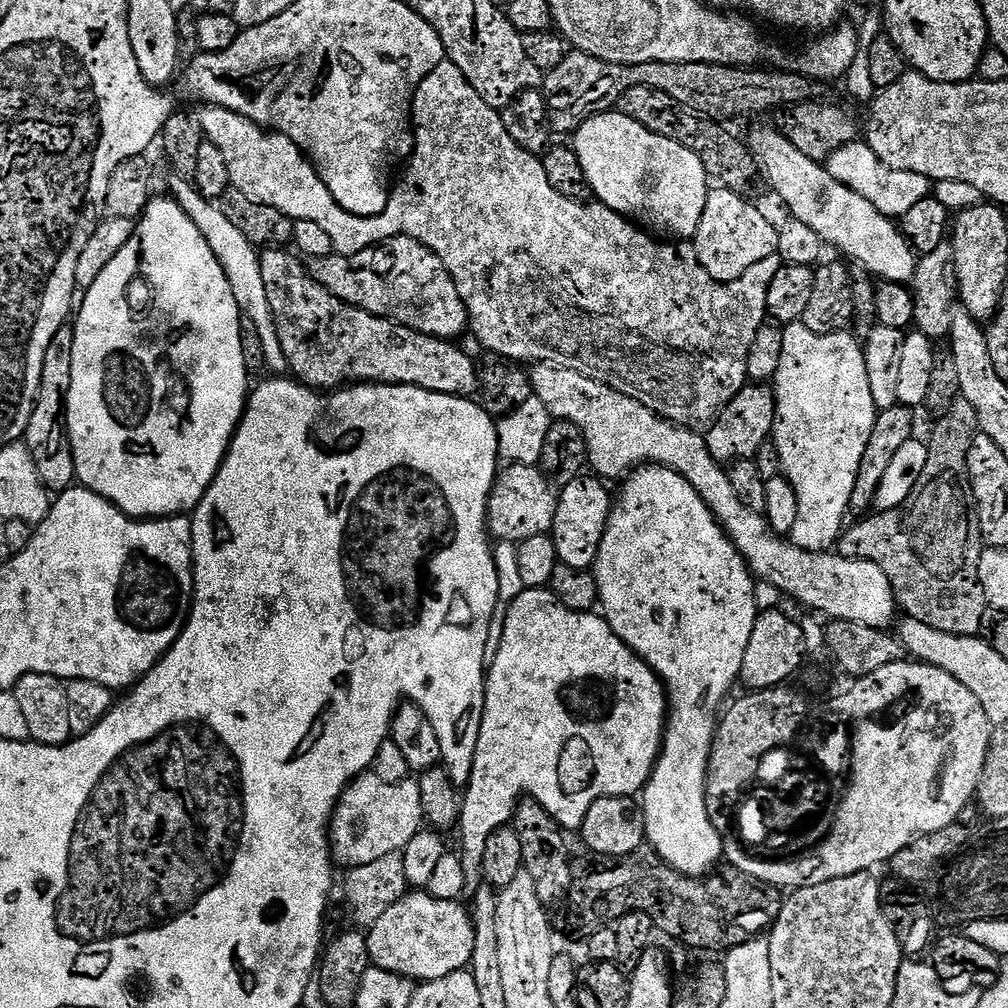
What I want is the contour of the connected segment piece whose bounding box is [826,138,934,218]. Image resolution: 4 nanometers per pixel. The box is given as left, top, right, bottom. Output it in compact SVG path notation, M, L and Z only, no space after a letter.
M860 138L853 144L834 150L834 154L827 158L826 167L831 176L842 182L842 186L850 186L854 194L862 194L862 198L866 198L866 202L870 202L874 210L889 218L899 218L906 214L906 210L911 210L917 202L922 202L922 198L929 196L934 188L933 181L927 180L922 174L886 166L886 162L882 162L882 158L874 154L872 147Z

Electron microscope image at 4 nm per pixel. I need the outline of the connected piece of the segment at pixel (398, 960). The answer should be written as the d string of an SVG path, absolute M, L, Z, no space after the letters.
M426 890L409 891L401 900L394 902L378 922L367 929L369 958L377 968L393 972L399 976L407 976L413 982L427 982L446 978L446 974L463 972L472 963L474 954L474 940L476 925L472 920L472 913L467 907L463 908L460 900L443 900L434 898Z

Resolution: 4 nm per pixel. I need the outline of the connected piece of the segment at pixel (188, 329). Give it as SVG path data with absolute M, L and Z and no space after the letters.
M167 195L149 199L147 206L144 207L144 212L135 221L130 238L126 242L126 246L122 246L122 250L118 250L118 254L114 254L114 258L110 258L110 264L102 270L102 274L98 274L98 278L94 278L94 282L83 293L84 301L79 301L78 311L75 313L76 324L72 328L72 365L70 366L70 386L66 397L66 431L68 433L68 441L72 447L72 457L74 458L74 466L76 467L76 480L83 487L89 488L94 494L98 494L102 498L106 498L115 508L125 512L127 516L133 518L159 518L161 516L178 516L181 514L191 513L200 504L200 499L206 494L206 490L210 486L210 482L218 474L220 464L224 461L224 455L228 452L228 447L232 441L232 435L235 434L240 420L244 417L244 406L250 395L250 374L246 370L246 362L242 362L242 338L240 337L240 307L238 302L234 302L234 290L230 290L230 282L226 282L226 274L222 270L222 266L218 262L218 258L214 258L214 250L210 250L210 246L206 243L206 238L202 238L202 230L198 230L198 226L194 226L194 222L190 222L190 218L182 210L182 206L178 206L178 202L169 198Z

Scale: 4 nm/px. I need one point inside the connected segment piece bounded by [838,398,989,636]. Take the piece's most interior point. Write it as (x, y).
(929, 548)

